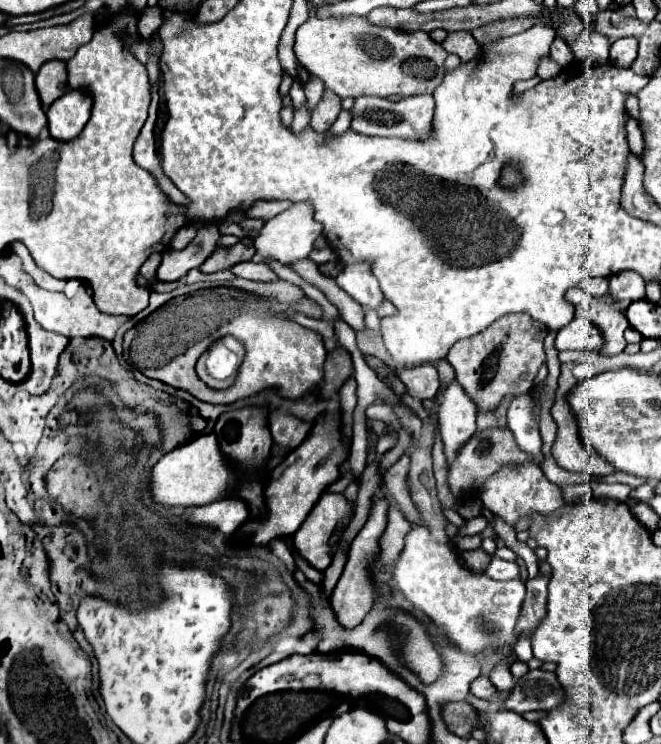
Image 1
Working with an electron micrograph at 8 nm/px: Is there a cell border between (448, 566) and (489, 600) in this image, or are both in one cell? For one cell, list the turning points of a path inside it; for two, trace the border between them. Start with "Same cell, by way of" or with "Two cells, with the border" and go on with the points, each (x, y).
Same cell, by way of (477, 597)

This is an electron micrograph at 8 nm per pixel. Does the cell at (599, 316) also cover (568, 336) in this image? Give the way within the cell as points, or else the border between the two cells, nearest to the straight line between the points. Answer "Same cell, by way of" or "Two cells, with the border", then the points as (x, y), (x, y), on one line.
Two cells, with the border (587, 319), (593, 325), (595, 325), (596, 328), (599, 328), (600, 332), (603, 332), (604, 345), (600, 346), (599, 349)

